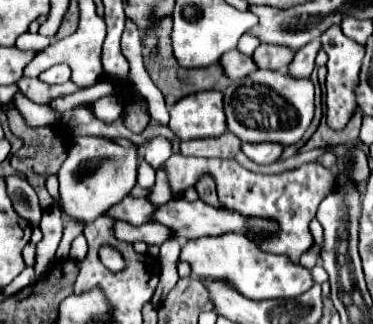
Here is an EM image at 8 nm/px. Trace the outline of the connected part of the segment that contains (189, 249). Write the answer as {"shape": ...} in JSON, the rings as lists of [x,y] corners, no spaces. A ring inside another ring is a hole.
{"shape":[[[220,234],[220,238],[216,236],[206,236],[206,238],[196,238],[196,240],[188,240],[186,244],[182,244],[180,250],[180,262],[188,262],[192,272],[198,278],[222,278],[232,282],[232,286],[244,294],[250,300],[270,300],[270,298],[296,298],[300,294],[304,294],[314,282],[310,276],[310,270],[292,264],[288,260],[288,256],[278,256],[278,254],[266,254],[262,250],[258,250],[252,242],[248,242],[248,238],[244,234]]]}

